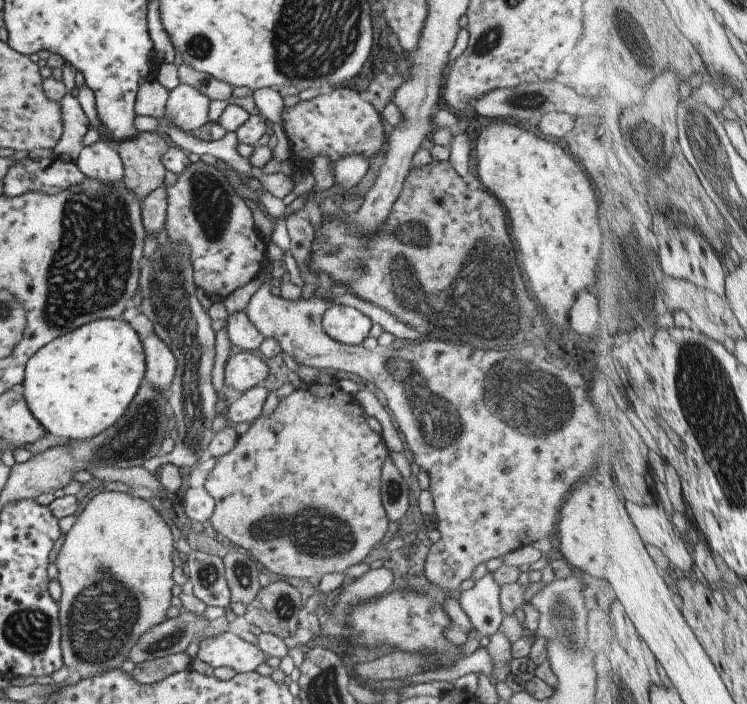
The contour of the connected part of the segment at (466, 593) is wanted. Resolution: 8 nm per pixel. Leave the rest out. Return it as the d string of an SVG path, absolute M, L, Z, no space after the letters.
M488 572L468 589L459 589L459 608L465 612L479 636L489 636L500 626L499 588Z

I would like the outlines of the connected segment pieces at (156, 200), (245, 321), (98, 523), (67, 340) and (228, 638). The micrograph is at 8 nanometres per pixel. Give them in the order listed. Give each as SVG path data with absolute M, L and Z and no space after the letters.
M163 186L154 188L140 202L140 219L144 234L157 236L166 221L166 194Z
M246 309L236 311L227 316L226 332L230 344L241 348L244 351L251 351L259 348L264 338L253 328L249 320Z
M99 492L95 494L75 524L66 531L63 544L54 560L57 579L61 588L58 604L60 628L60 653L62 666L75 668L82 678L105 670L119 670L128 652L139 638L153 626L167 620L166 611L171 606L171 580L175 544L167 524L158 510L153 510L151 501L125 493Z
M119 317L94 320L54 338L29 357L21 396L47 433L67 441L87 440L123 416L144 370L143 346L129 323Z
M227 629L221 634L200 640L195 657L211 668L229 666L236 673L255 671L267 655Z

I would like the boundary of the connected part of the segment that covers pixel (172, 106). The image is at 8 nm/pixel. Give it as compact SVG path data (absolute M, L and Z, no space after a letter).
M178 84L168 92L163 118L159 118L159 122L177 126L183 132L197 130L208 121L209 101L199 90Z

